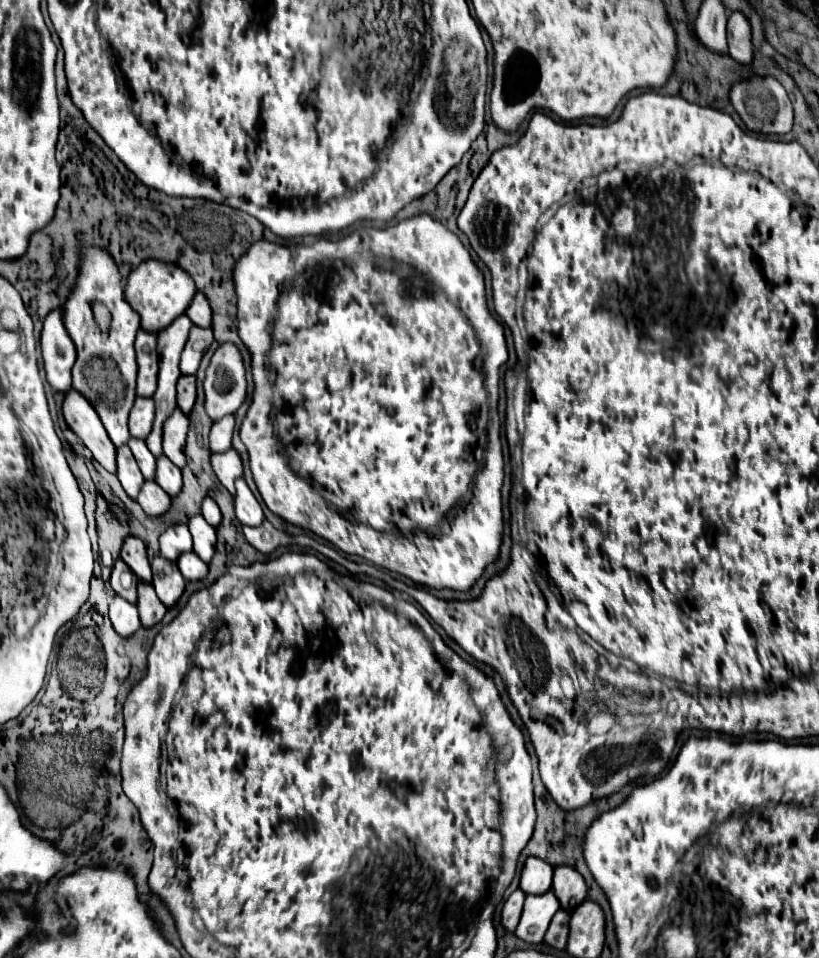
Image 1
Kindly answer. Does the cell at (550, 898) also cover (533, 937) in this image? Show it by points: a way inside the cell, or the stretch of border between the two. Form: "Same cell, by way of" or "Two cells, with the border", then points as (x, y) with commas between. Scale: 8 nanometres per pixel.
Same cell, by way of (542, 919)

